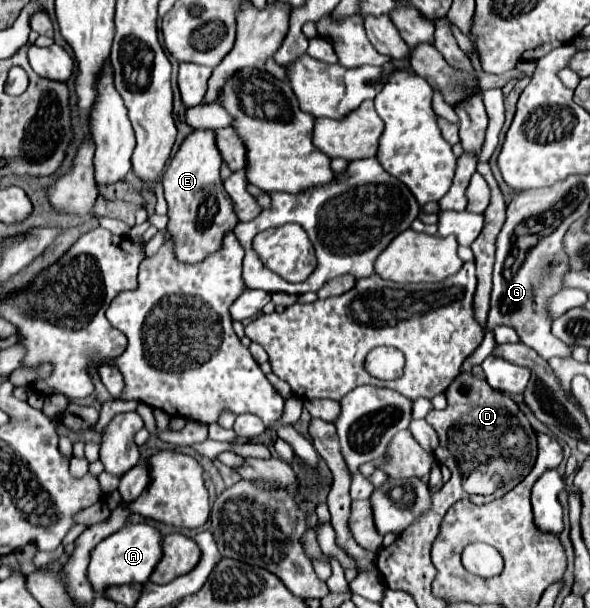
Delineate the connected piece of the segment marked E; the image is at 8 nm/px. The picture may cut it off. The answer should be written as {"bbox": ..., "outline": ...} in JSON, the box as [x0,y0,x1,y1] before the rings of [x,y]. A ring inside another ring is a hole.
{"bbox":[162,131,234,263],"outline":[[[192,131],[164,171],[162,185],[168,203],[166,233],[174,239],[174,253],[182,263],[200,263],[220,251],[224,235],[234,227],[232,203],[220,181],[220,165],[222,157],[214,143],[214,131]]]}

